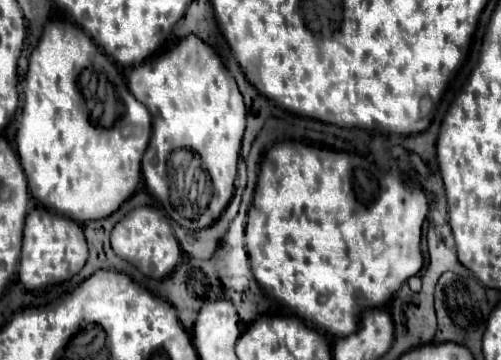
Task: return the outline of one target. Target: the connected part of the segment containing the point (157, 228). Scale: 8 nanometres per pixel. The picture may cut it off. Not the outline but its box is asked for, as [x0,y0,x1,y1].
[111,207,181,279]

